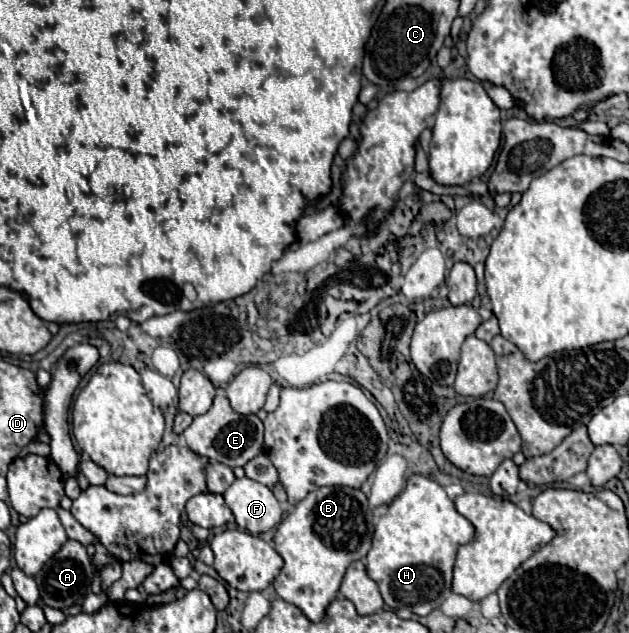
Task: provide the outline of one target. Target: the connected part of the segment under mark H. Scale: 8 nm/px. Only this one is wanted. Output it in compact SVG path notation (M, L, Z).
M413 474L375 528L373 546L367 554L367 574L377 582L389 608L407 608L417 616L427 616L451 594L457 548L473 538L473 524L455 510L443 486L427 476Z

